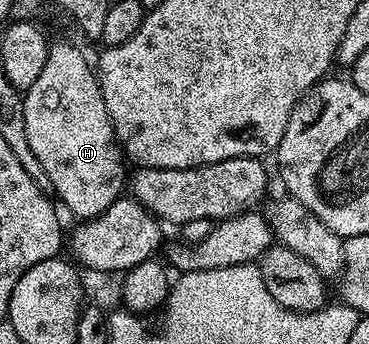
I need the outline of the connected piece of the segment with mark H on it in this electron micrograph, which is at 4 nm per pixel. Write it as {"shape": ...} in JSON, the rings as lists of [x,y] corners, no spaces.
{"shape":[[[61,41],[59,43],[52,42],[49,46],[48,59],[43,70],[39,73],[39,78],[31,85],[23,95],[24,101],[24,120],[26,122],[26,132],[28,145],[34,150],[35,157],[42,162],[43,169],[47,172],[47,177],[50,178],[53,190],[52,192],[56,195],[56,198],[67,205],[71,209],[74,218],[84,221],[86,219],[95,219],[103,212],[106,211],[117,198],[120,198],[122,194],[123,179],[127,177],[127,171],[125,175],[125,161],[123,153],[120,149],[120,144],[117,142],[116,135],[114,133],[113,123],[110,120],[110,114],[107,113],[106,102],[103,101],[102,89],[100,80],[96,74],[92,71],[91,63],[89,63],[86,57],[73,45]]]}

